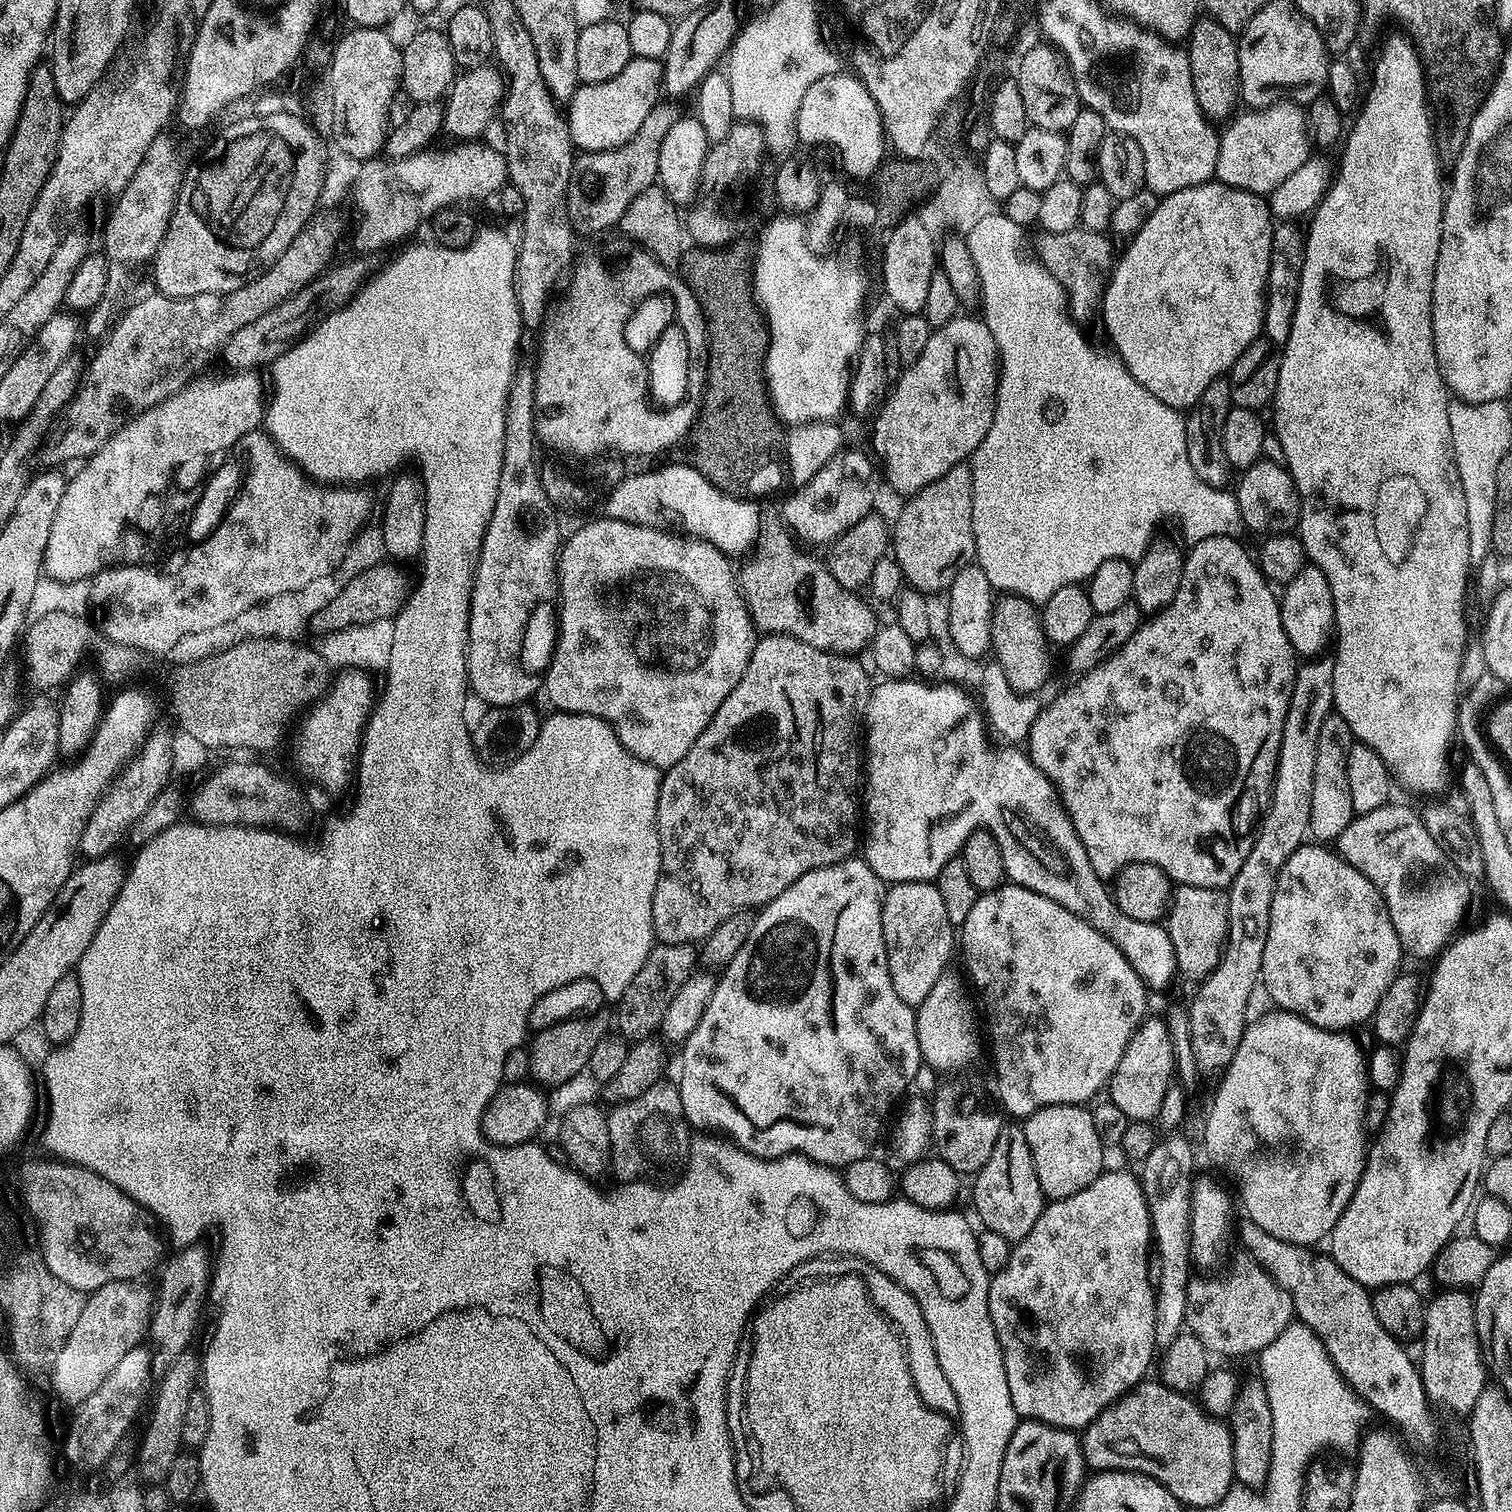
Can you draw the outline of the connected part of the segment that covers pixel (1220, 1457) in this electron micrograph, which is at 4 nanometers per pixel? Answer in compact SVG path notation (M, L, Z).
M1145 1378L1139 1384L1134 1385L1125 1396L1118 1397L1113 1404L1106 1410L1102 1410L1102 1414L1098 1414L1098 1418L1094 1418L1089 1422L1087 1428L1083 1429L1080 1436L1080 1447L1084 1449L1084 1462L1089 1469L1096 1472L1141 1472L1144 1476L1149 1476L1158 1481L1162 1486L1166 1486L1166 1490L1170 1490L1170 1494L1174 1494L1174 1498L1178 1498L1178 1502L1182 1502L1185 1509L1200 1508L1206 1510L1210 1505L1216 1504L1228 1489L1233 1487L1234 1477L1234 1446L1232 1445L1232 1430L1227 1423L1219 1416L1209 1416L1199 1403L1191 1395L1176 1392L1172 1388L1161 1384L1159 1379Z

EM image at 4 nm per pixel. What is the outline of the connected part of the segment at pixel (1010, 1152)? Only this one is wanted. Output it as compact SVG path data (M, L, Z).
M1008 1122L1003 1125L998 1134L998 1142L994 1142L994 1150L990 1150L990 1158L986 1158L986 1166L975 1173L972 1184L972 1204L980 1215L983 1227L994 1234L1002 1234L1009 1242L1015 1242L1026 1238L1030 1230L1034 1230L1034 1222L1044 1213L1046 1197L1038 1186L1038 1174L1034 1174L1034 1158L1030 1154L1030 1142L1026 1142L1026 1134L1023 1127L1016 1122Z

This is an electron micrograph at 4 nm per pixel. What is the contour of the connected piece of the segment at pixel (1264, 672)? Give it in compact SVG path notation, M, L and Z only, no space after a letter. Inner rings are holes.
M1211 536L1202 542L1191 545L1184 556L1184 569L1182 570L1182 582L1178 582L1178 594L1174 594L1174 598L1170 601L1161 612L1149 615L1147 619L1140 625L1140 629L1130 638L1130 642L1126 642L1117 652L1105 658L1101 664L1094 666L1089 672L1083 673L1079 677L1077 684L1069 686L1065 692L1060 692L1053 698L1049 704L1045 703L1040 709L1038 718L1034 722L1028 739L1026 741L1026 751L1032 757L1032 761L1038 766L1038 770L1042 770L1042 774L1046 774L1046 778L1050 778L1050 782L1056 787L1056 793L1060 795L1060 800L1064 804L1064 809L1068 811L1068 817L1072 820L1074 830L1078 834L1078 838L1082 842L1082 846L1086 846L1086 854L1090 858L1090 866L1094 866L1094 870L1101 878L1114 878L1126 866L1131 864L1153 864L1161 868L1168 876L1169 880L1177 885L1189 884L1190 886L1202 886L1203 888L1227 889L1232 883L1234 874L1238 874L1238 870L1242 870L1242 862L1246 862L1246 854L1250 854L1250 846L1252 845L1253 835L1260 823L1261 816L1254 816L1254 802L1262 802L1268 800L1266 794L1266 782L1272 782L1268 776L1264 776L1268 772L1268 720L1270 720L1270 698L1276 698L1276 692L1284 692L1289 690L1286 688L1286 682L1294 682L1296 670L1298 667L1298 654L1292 648L1290 638L1286 638L1286 630L1282 626L1282 618L1280 617L1280 602L1277 593L1274 591L1273 585L1260 573L1259 563L1240 545L1241 541L1235 536ZM1240 788L1242 792L1252 792L1252 794L1244 794L1244 796L1254 796L1254 798L1242 798L1240 804Z

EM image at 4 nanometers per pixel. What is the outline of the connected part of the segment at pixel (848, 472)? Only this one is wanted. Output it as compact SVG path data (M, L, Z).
M841 451L838 456L840 464L835 459L826 462L810 482L792 490L785 498L784 505L779 505L778 511L797 541L831 545L833 540L846 534L850 526L866 518L875 509L872 507L876 504L876 483L881 483L882 476L877 461L865 452Z

